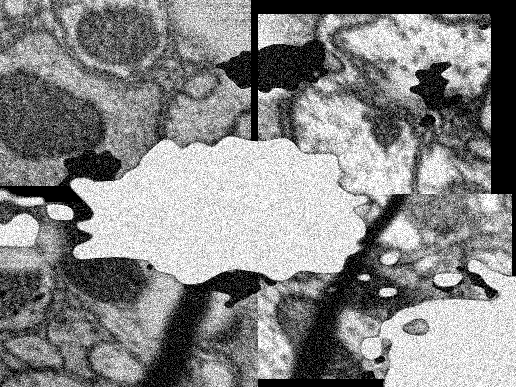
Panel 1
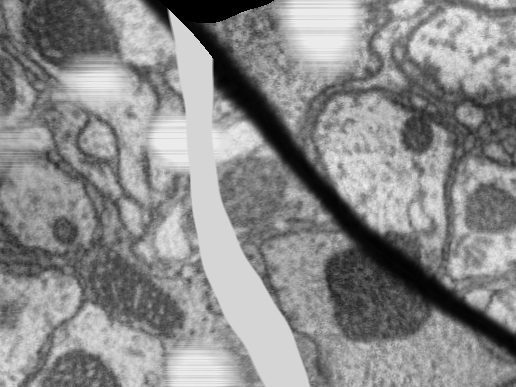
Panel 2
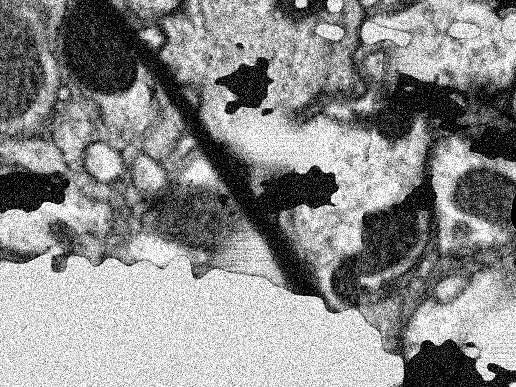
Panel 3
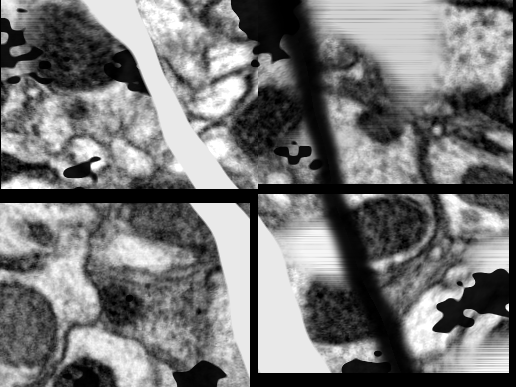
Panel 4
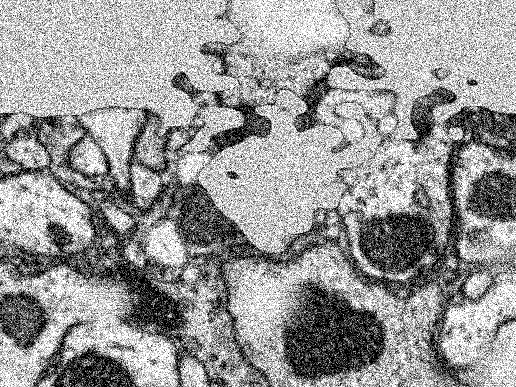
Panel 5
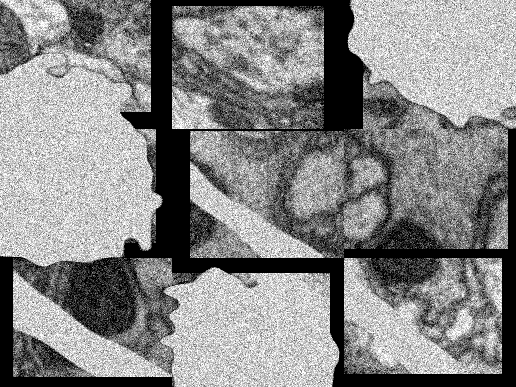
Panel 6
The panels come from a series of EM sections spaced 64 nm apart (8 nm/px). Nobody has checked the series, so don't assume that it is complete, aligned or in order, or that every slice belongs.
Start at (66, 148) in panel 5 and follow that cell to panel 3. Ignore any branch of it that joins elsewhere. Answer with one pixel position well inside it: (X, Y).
(82, 122)

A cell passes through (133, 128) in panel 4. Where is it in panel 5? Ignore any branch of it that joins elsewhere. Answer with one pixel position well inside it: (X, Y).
(151, 151)

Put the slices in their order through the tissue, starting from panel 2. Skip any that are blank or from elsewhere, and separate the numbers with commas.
2, 5, 1, 3, 4, 6

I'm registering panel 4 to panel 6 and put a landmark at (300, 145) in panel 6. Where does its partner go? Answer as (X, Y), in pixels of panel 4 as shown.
(421, 278)

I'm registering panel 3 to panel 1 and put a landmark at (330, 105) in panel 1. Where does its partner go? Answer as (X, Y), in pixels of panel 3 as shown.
(336, 132)

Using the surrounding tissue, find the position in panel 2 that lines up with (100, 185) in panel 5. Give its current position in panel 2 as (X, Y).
(108, 170)

